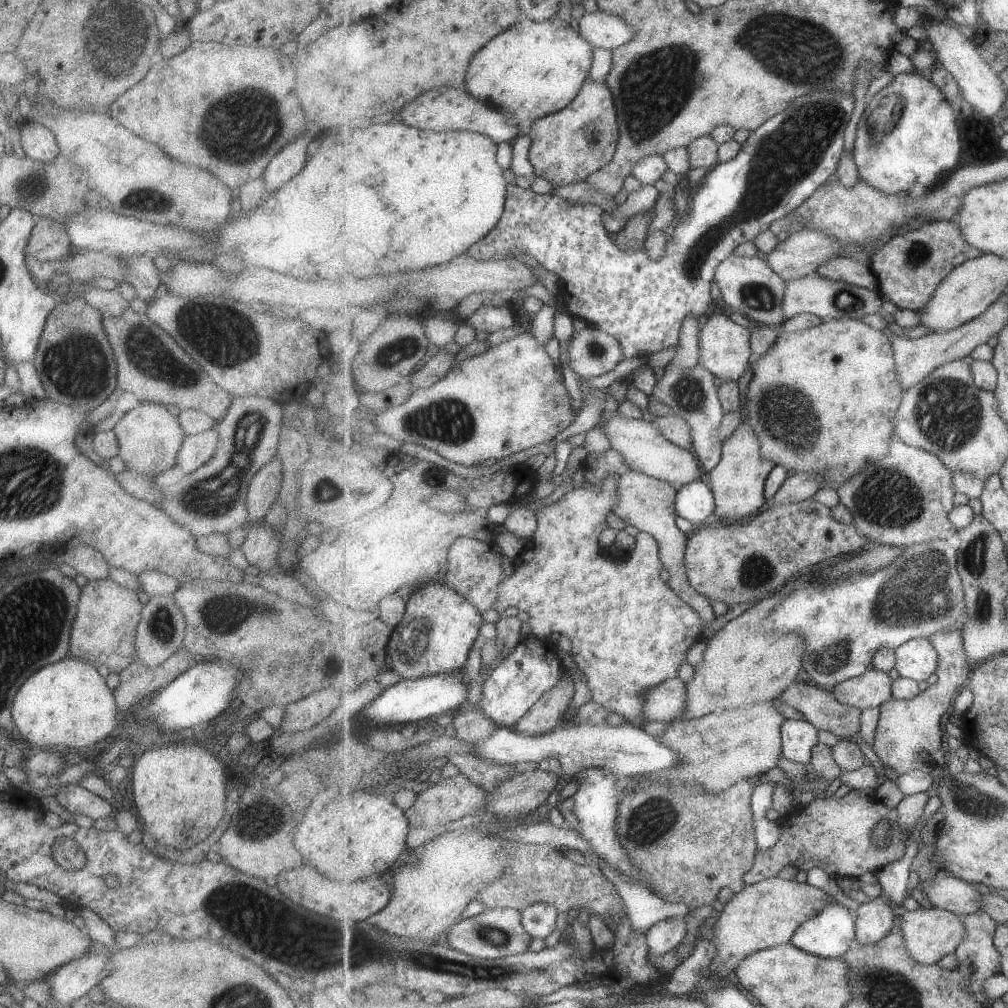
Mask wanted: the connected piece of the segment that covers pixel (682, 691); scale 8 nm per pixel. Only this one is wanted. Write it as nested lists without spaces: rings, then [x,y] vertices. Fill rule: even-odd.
[[[677,677],[654,686],[654,689],[646,690],[642,718],[646,718],[647,721],[674,722],[680,716],[684,716],[688,700],[686,688],[686,682]]]

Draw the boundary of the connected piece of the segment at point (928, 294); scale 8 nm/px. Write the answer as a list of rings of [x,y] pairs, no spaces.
[[[957,218],[935,221],[914,232],[896,236],[889,244],[882,246],[878,254],[874,254],[871,264],[874,272],[880,276],[880,294],[883,299],[894,300],[900,309],[911,309],[919,314],[922,308],[928,306],[929,299],[937,294],[938,286],[941,286],[958,266],[985,254],[984,250],[970,244],[966,230],[962,230]]]

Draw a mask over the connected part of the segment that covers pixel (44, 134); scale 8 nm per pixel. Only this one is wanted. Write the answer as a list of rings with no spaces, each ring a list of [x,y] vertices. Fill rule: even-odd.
[[[29,119],[23,122],[20,128],[20,142],[22,142],[22,148],[29,158],[50,164],[48,160],[54,160],[56,156],[60,155],[56,138],[46,126],[36,124]]]

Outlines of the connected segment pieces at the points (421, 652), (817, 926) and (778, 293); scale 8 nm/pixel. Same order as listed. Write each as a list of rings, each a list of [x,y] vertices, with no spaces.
[[[442,581],[419,587],[408,602],[406,617],[390,640],[388,667],[410,680],[464,671],[484,626],[484,614]]]
[[[834,900],[798,930],[791,944],[820,957],[845,957],[857,944],[856,930],[856,911]]]
[[[732,254],[717,269],[717,284],[723,294],[725,308],[740,312],[757,324],[783,329],[785,316],[786,280],[774,269],[767,258],[750,258]]]

